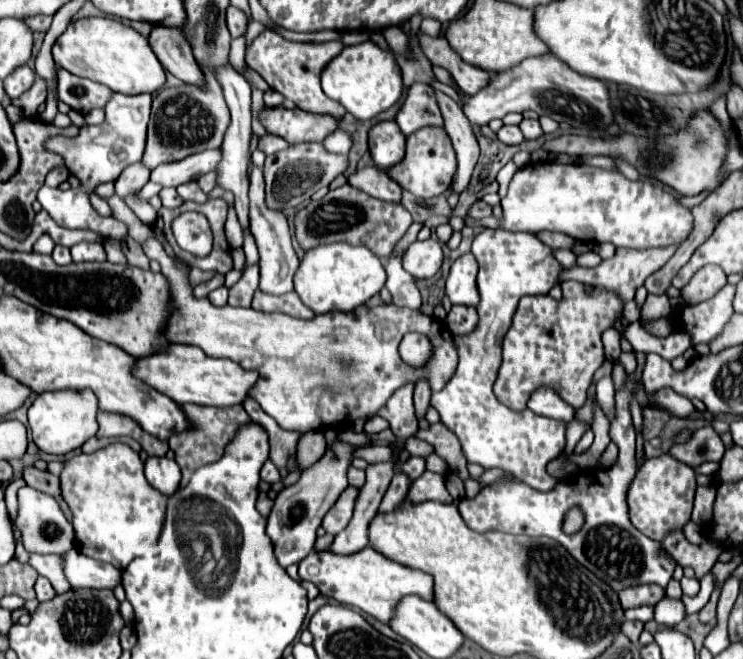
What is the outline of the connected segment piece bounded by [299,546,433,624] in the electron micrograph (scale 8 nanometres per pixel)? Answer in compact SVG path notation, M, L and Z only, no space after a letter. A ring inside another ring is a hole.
M367 546L361 552L349 556L335 556L329 550L311 552L305 560L299 562L299 578L313 582L321 590L321 594L335 598L339 604L359 608L361 612L371 614L383 624L389 624L389 620L393 618L393 610L403 596L417 594L433 602L433 576L397 564L379 554L373 546Z

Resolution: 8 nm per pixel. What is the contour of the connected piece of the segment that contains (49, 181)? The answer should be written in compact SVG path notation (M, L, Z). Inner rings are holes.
M65 166L61 168L54 168L49 172L49 176L45 178L45 184L51 188L57 188L61 182L65 182L69 178L69 170Z

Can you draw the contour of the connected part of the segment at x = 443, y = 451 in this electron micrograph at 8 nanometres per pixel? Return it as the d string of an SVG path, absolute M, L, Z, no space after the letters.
M433 424L429 428L419 428L419 432L415 434L415 438L421 438L425 442L429 442L433 448L435 448L435 454L439 454L441 458L445 458L451 466L453 472L457 472L463 480L469 478L469 472L467 472L467 462L463 458L463 452L461 452L461 446L459 446L459 440L455 438L453 432L449 432L443 424Z

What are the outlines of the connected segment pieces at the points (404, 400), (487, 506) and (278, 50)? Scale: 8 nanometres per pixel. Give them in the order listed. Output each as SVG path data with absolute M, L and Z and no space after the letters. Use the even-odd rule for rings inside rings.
M407 382L399 390L395 390L387 404L377 412L377 416L385 418L391 424L391 430L399 440L395 446L403 448L403 440L413 436L419 428L413 406L413 384Z
M629 372L623 386L619 390L615 390L615 414L609 422L609 438L619 446L619 458L617 464L613 464L611 468L607 468L605 472L583 472L571 480L563 480L557 482L553 490L549 492L541 492L531 488L529 484L521 482L521 480L507 480L507 482L499 482L499 484L491 484L481 488L481 492L471 498L471 500L461 500L459 504L459 512L465 520L465 524L469 528L473 528L475 532L503 532L503 534L513 534L513 536L547 536L557 540L571 556L577 558L579 564L583 564L585 568L589 568L597 578L601 578L603 582L607 582L613 590L623 590L627 586L633 584L661 584L663 588L667 586L667 582L673 576L675 570L675 560L669 558L667 554L661 552L661 544L643 536L641 532L637 532L637 528L633 528L629 514L627 514L627 502L625 502L625 492L627 486L631 482L631 478L635 476L635 454L636 454L636 432L633 430L633 420L631 420L631 400L637 400L641 408L649 406L647 400L647 392L643 388L643 382L637 380L635 372ZM571 508L579 508L583 514L583 526L579 532L575 534L565 534L563 532L563 520L567 516L567 512Z
M263 30L249 46L245 52L245 62L263 76L263 80L271 86L281 90L281 94L295 104L301 110L307 110L311 114L329 114L341 120L346 114L345 108L337 104L335 100L329 100L319 84L321 70L341 54L343 42L325 42L325 44L303 44L303 42L289 42L281 38L273 30Z

